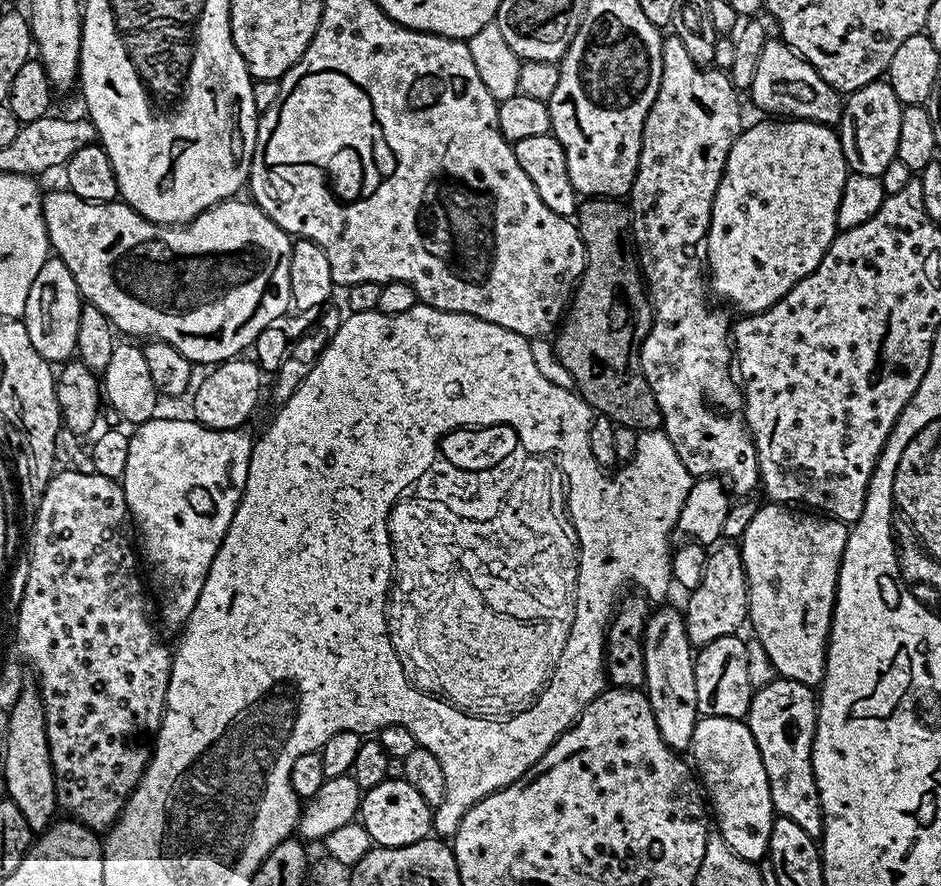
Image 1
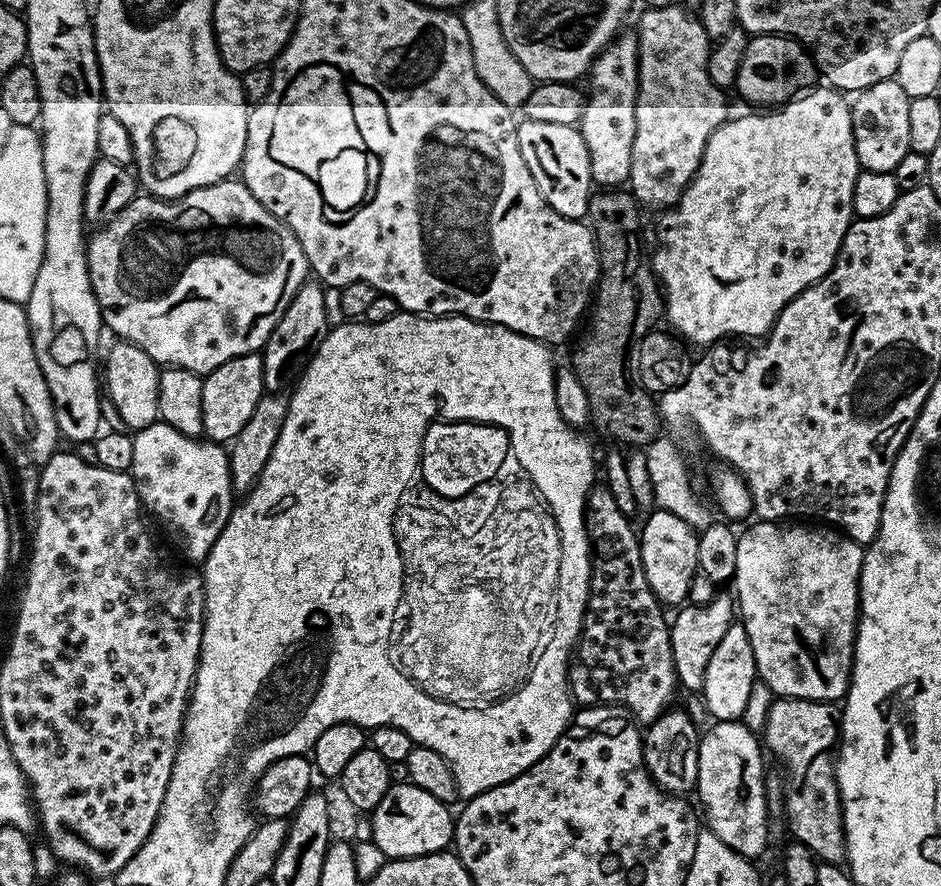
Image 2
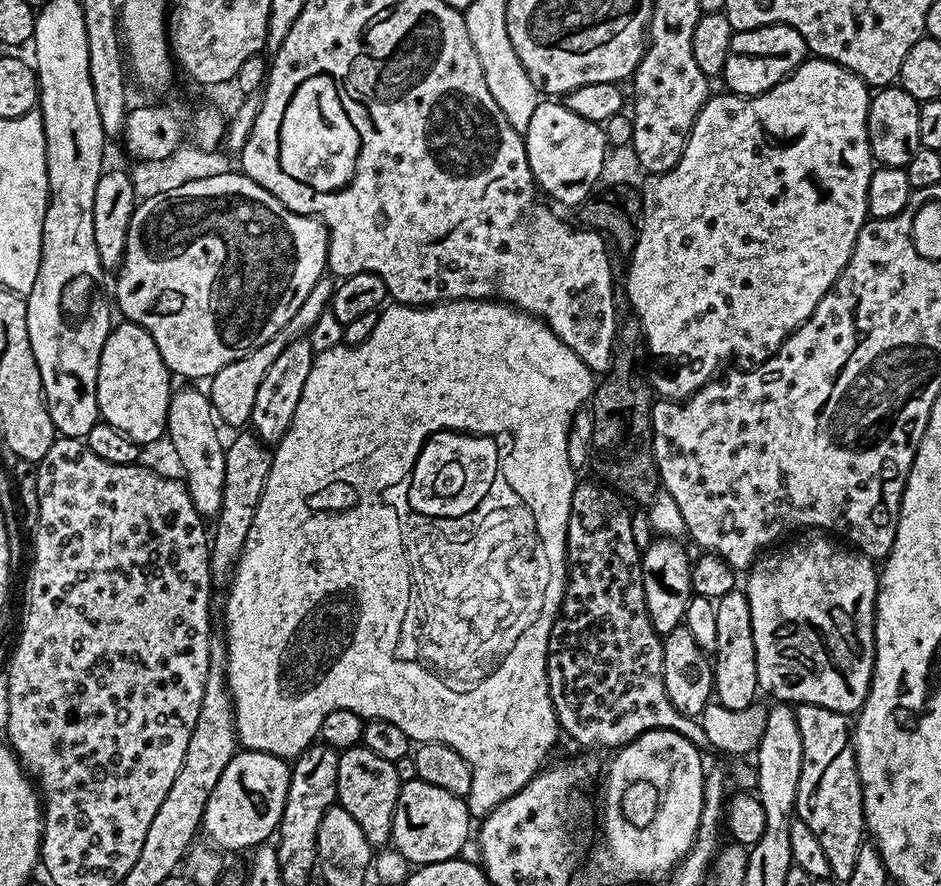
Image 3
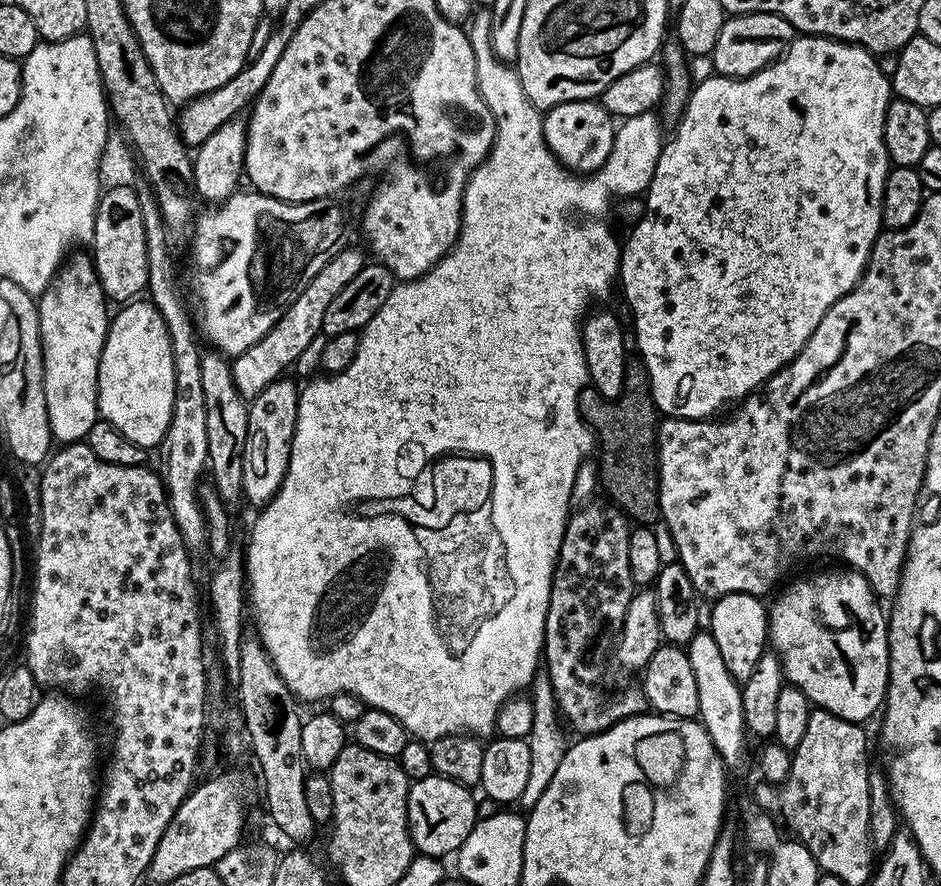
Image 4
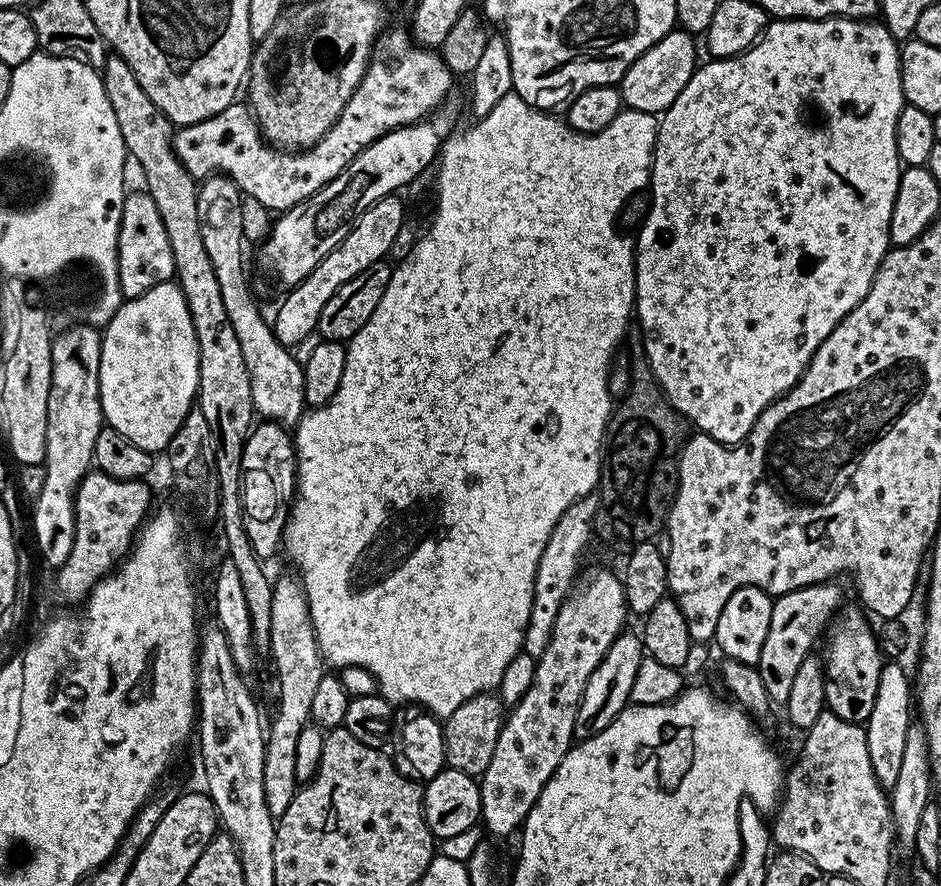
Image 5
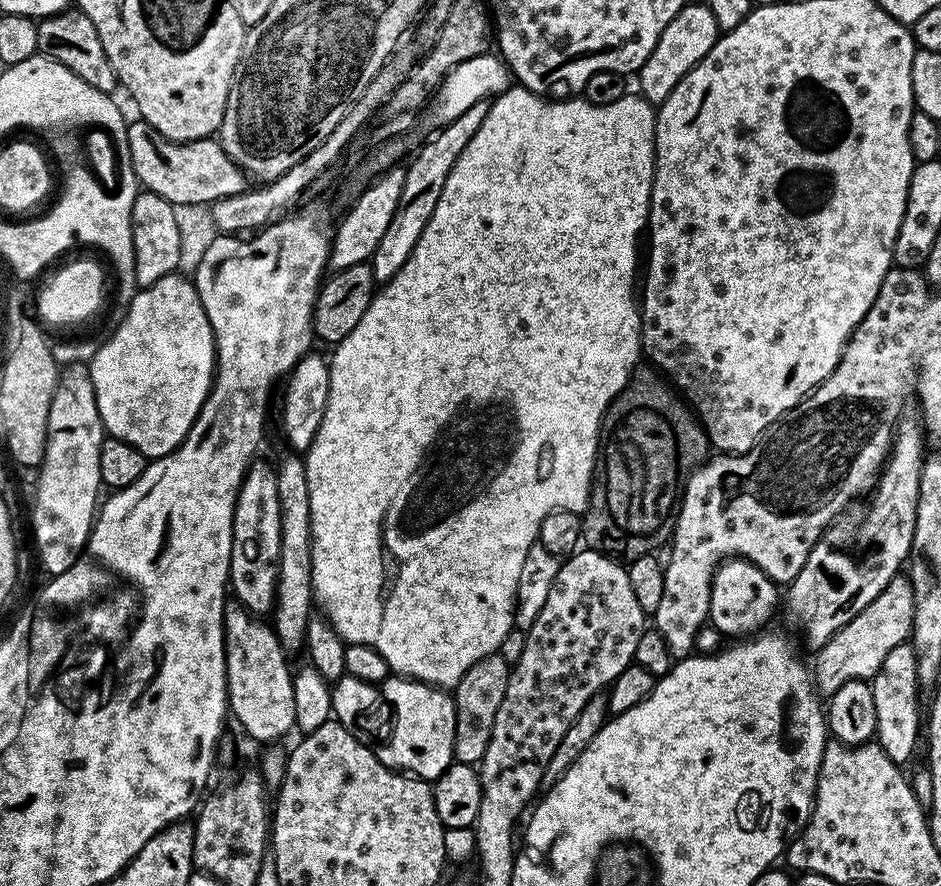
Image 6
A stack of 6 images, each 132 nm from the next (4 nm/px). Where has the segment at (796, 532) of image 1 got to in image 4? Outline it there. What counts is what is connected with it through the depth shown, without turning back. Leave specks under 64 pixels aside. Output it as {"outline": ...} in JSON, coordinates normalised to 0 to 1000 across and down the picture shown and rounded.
{"outline":[[[900,639],[888,640],[893,641],[884,641],[881,646],[867,646],[864,650],[857,651],[855,655],[844,656],[821,682],[818,682],[816,686],[816,721],[829,744],[832,766],[841,775],[852,779],[852,783],[857,783],[857,788],[867,799],[876,799],[891,810],[899,810],[906,813],[909,817],[917,818],[918,813],[925,812],[930,804],[932,807],[936,802],[944,783],[944,695],[940,687],[939,691],[935,687],[936,678],[933,676],[931,667],[925,661],[925,657],[920,657],[920,652],[915,646]]]}

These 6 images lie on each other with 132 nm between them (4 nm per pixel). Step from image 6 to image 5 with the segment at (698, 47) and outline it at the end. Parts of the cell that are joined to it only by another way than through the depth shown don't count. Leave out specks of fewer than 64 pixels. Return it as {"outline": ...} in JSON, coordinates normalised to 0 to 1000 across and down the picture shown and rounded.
{"outline":[[[726,34],[709,36],[691,56],[687,56],[665,79],[657,96],[659,112],[664,123],[673,126],[704,129],[725,106],[725,97],[733,93],[742,76],[736,37]]]}

